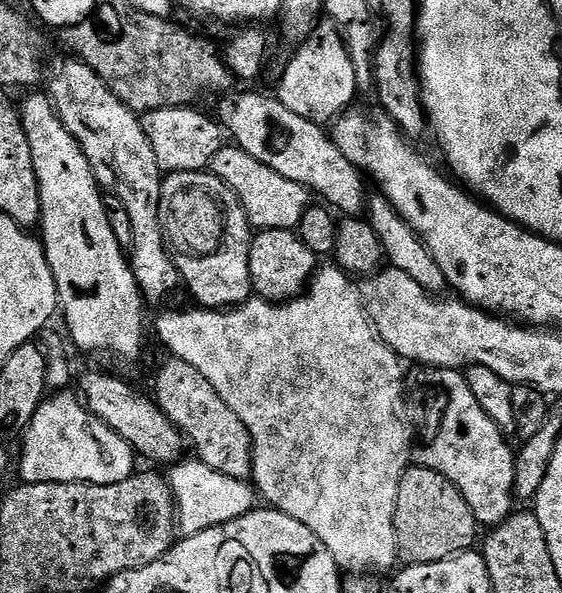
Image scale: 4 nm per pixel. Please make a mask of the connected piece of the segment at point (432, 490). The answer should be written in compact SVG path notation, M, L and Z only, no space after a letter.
M416 464L403 473L401 487L397 491L395 534L398 560L404 566L428 565L466 553L474 546L471 544L479 532L481 526L475 520L469 503L465 503L465 495L461 495L461 491L457 491L443 473Z

